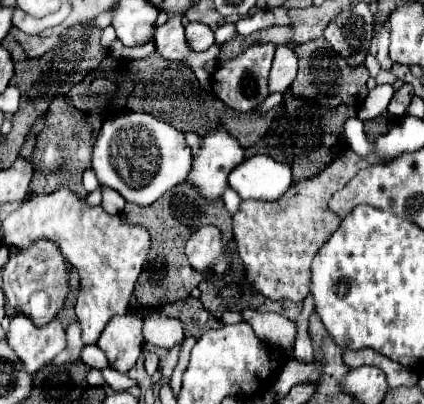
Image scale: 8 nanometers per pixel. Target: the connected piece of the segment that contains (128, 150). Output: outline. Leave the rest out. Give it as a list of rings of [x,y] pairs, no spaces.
[[[127,111],[107,119],[93,145],[93,171],[103,187],[119,191],[125,201],[147,207],[165,191],[183,183],[191,169],[191,149],[183,133],[149,113]]]

